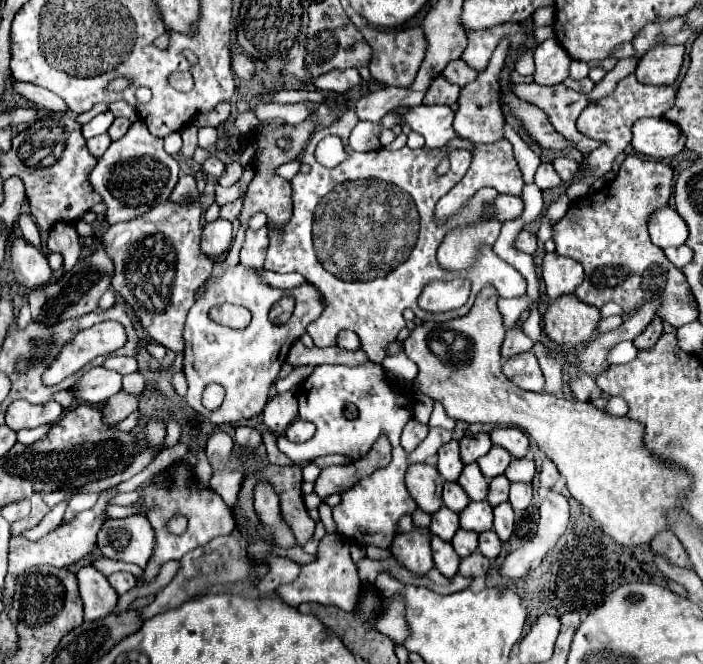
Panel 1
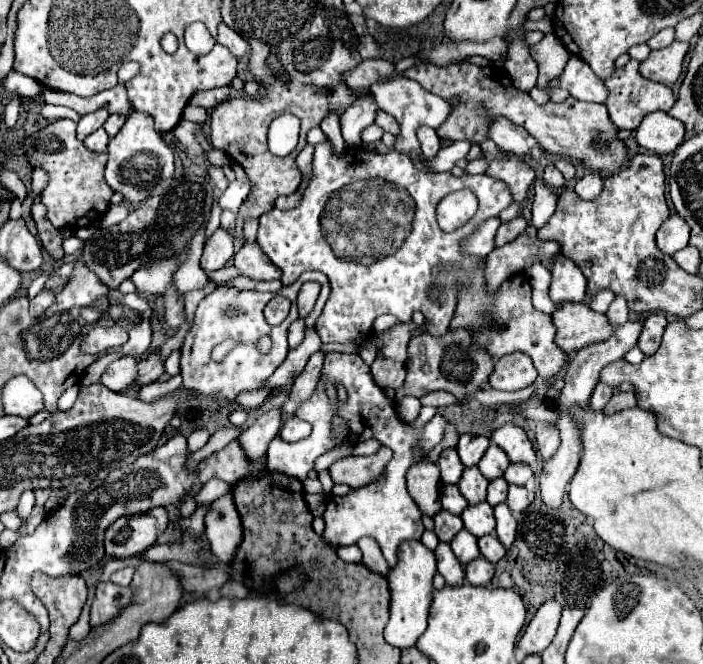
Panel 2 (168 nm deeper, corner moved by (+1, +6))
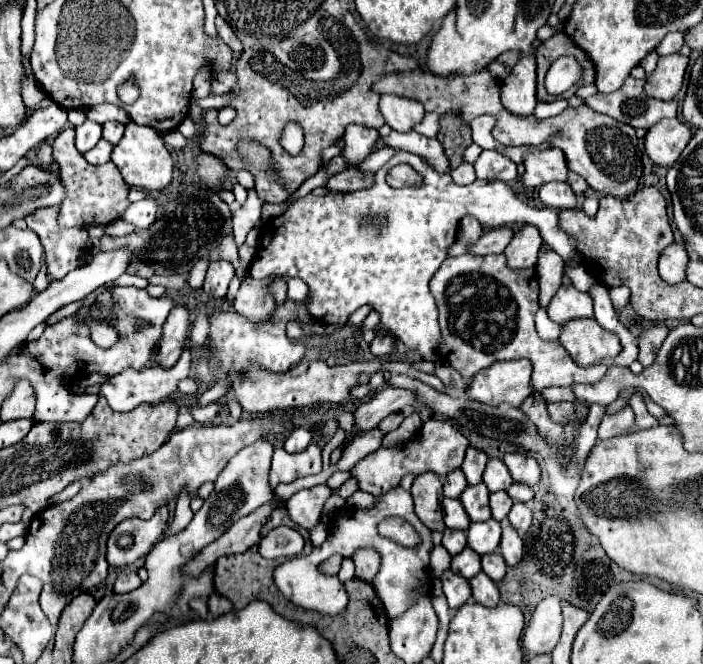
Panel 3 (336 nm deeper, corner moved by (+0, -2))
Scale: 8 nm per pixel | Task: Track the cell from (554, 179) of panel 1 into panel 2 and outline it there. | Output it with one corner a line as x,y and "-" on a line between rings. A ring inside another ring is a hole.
548,163
546,165
546,169
544,169
544,183
548,185
548,187
552,187
552,189
560,189
560,187
564,187
564,177
562,177
562,173
552,165
552,163

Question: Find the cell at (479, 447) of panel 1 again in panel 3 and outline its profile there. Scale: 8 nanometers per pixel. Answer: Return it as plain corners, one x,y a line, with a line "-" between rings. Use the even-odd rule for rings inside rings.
475,447
467,449
467,455
465,455
465,461
463,461
461,469
463,469
469,485
481,483
481,477
483,477
487,461
489,461
489,457
481,449
475,449

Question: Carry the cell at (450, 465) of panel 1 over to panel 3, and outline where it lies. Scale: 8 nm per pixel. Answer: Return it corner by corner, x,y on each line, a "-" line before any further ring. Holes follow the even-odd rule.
455,469
455,471
451,471
451,475
445,477
445,497
459,499
459,495
465,491
465,487
467,487
467,481
465,481
465,475
461,469

